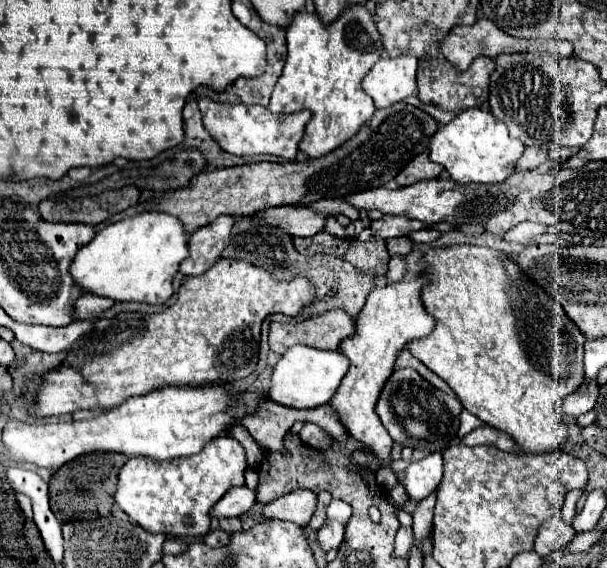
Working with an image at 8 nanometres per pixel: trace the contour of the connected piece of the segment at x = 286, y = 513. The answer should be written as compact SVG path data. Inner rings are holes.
M298 489L294 493L282 495L270 503L264 505L262 515L268 519L284 519L292 521L300 527L306 527L314 509L316 509L316 495L306 489Z

